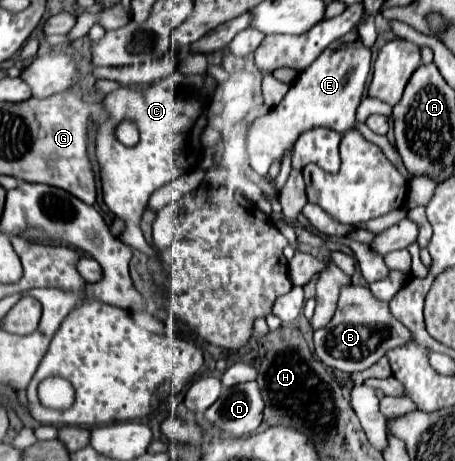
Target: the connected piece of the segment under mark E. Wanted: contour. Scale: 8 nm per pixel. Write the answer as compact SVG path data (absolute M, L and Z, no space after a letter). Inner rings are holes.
M358 32L334 40L306 70L302 70L288 94L268 114L256 118L248 134L248 160L256 174L268 176L274 160L282 162L284 154L296 144L298 136L312 128L332 128L340 134L354 126L354 114L364 94L370 72L372 52L364 46Z

